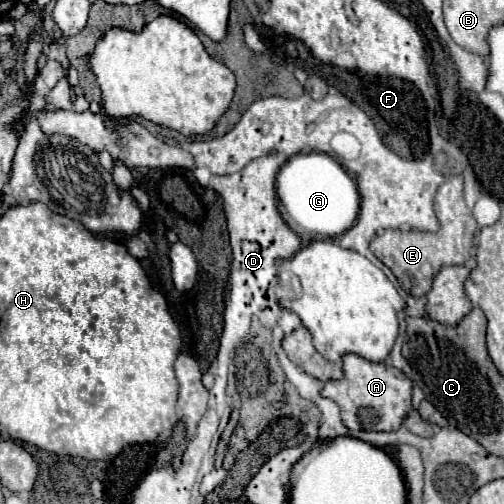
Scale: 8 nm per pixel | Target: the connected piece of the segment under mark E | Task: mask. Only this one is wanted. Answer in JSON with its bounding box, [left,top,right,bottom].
[371,175,477,297]

